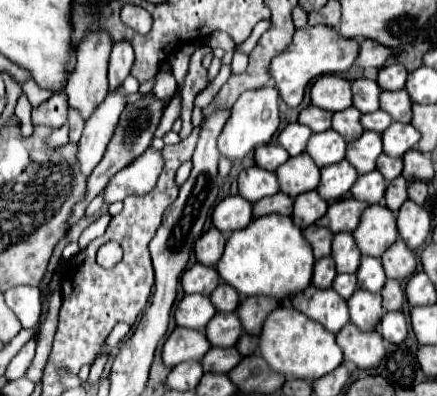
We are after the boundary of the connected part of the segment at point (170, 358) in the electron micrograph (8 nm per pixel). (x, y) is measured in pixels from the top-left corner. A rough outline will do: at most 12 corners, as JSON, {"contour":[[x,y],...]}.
{"contour":[[177,326],[163,362],[201,360],[211,348],[203,332]]}

